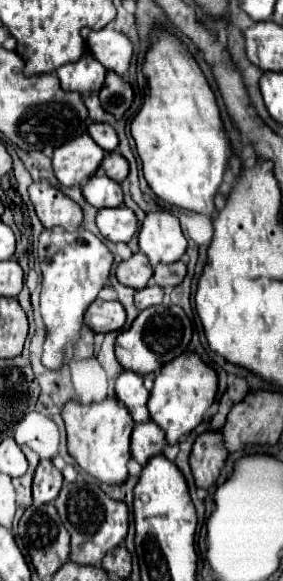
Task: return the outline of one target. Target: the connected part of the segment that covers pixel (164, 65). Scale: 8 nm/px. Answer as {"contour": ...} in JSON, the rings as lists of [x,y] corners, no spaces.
{"contour":[[[153,31],[153,35],[159,41],[149,47],[143,63],[149,97],[131,123],[143,175],[161,201],[179,209],[211,215],[229,159],[229,143],[223,133],[215,93],[193,55],[177,37],[165,31]]]}

